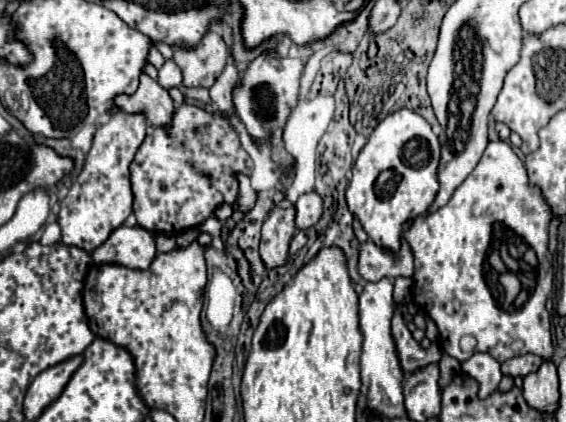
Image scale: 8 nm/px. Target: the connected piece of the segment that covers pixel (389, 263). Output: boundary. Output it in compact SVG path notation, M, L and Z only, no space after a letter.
M402 236L402 246L398 252L376 246L372 240L360 244L358 272L368 282L378 282L382 278L410 278L414 274L414 254L410 244Z

